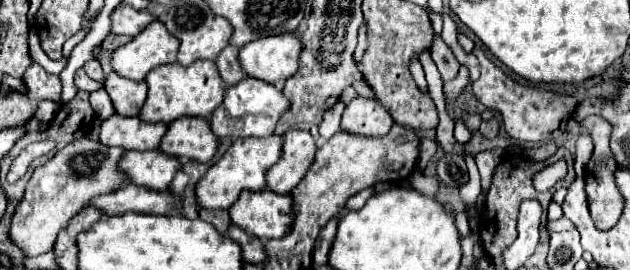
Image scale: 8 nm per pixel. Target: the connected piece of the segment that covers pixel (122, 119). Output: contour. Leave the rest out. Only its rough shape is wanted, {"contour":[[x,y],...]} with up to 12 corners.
{"contour":[[113,114],[99,140],[125,150],[155,150],[165,122]]}

